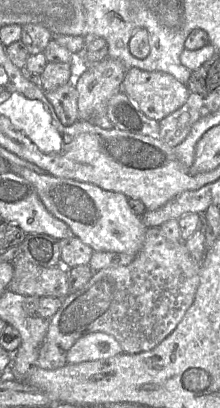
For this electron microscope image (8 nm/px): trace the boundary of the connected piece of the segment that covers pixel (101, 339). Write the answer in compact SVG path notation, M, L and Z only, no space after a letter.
M93 332L79 338L67 353L70 364L97 361L123 353L119 342L111 335Z

